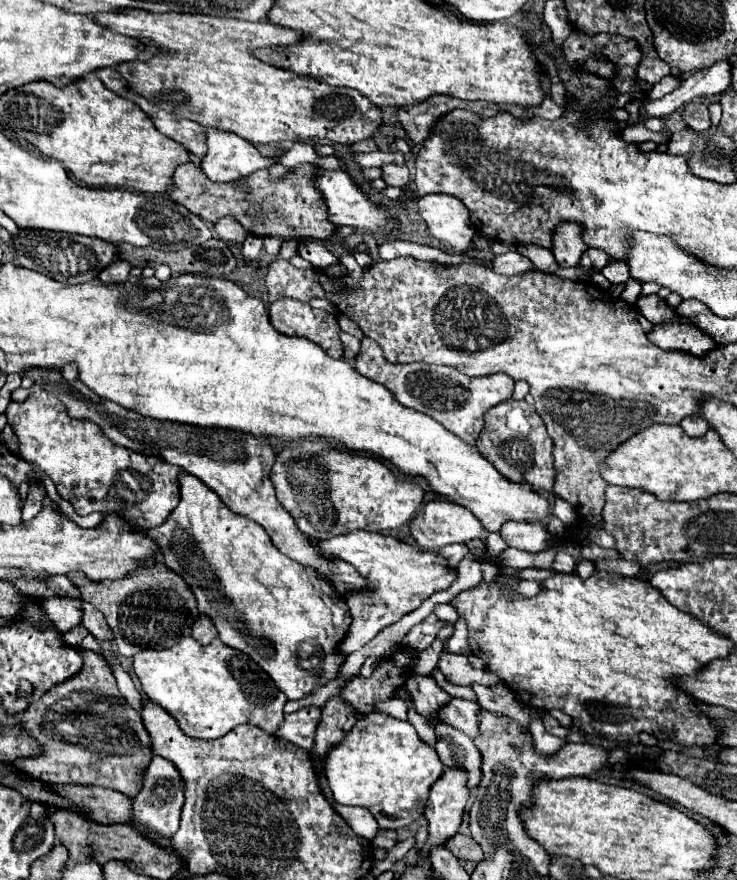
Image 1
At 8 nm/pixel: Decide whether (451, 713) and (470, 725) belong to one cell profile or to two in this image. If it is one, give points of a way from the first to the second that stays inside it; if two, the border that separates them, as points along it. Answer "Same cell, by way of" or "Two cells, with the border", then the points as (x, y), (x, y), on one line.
Same cell, by way of (467, 726)

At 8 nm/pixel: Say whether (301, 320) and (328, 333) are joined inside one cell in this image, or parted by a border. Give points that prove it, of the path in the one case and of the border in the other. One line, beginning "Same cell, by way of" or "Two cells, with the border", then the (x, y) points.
Same cell, by way of (304, 331)

